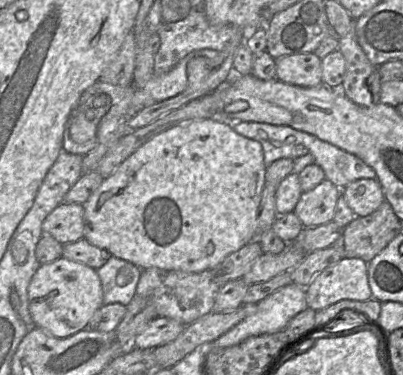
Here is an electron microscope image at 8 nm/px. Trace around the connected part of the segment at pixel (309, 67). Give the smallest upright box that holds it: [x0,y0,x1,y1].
[275,52,323,87]

